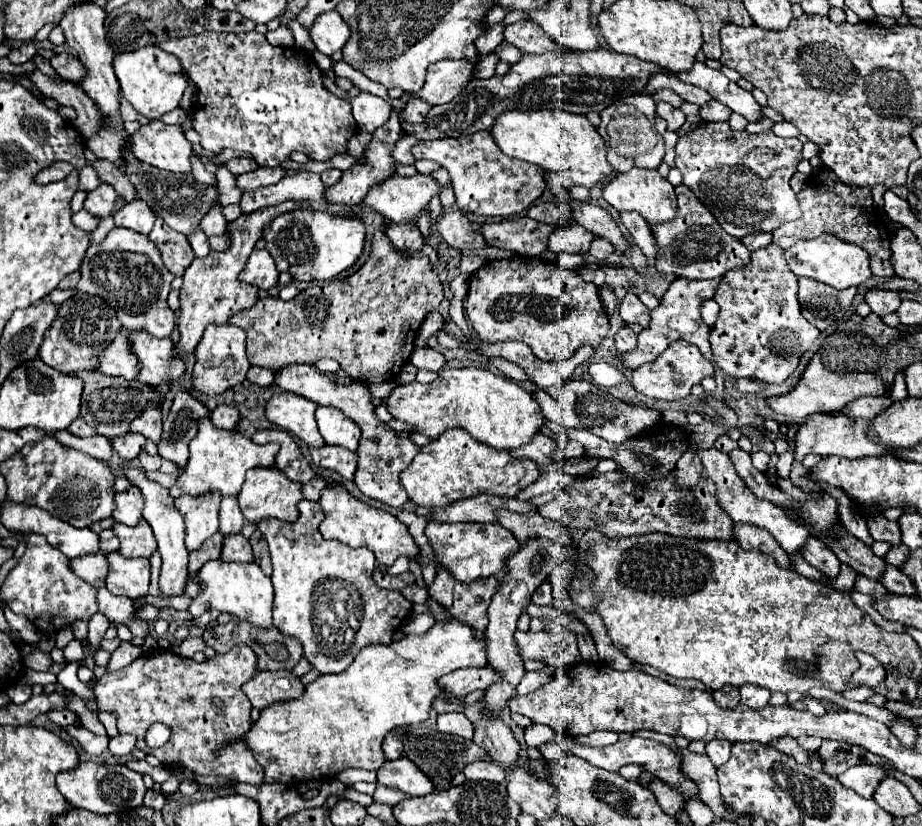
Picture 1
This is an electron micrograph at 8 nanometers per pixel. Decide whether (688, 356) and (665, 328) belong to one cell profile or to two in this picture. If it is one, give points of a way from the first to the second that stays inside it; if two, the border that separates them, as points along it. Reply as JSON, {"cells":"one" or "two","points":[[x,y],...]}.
{"cells":"two","points":[[633,370],[638,369],[641,365],[655,361],[671,343],[680,340],[696,345],[696,348],[699,348],[708,360],[712,360]]}

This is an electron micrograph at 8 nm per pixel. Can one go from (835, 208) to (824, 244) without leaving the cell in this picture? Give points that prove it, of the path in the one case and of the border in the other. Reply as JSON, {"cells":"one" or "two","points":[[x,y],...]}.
{"cells":"two","points":[[785,250],[797,241],[816,239],[819,235],[824,234],[834,235],[843,241],[847,241],[847,243],[858,245],[864,250]]}

